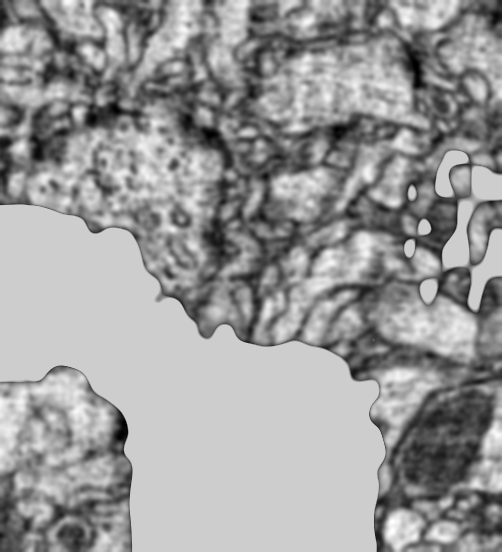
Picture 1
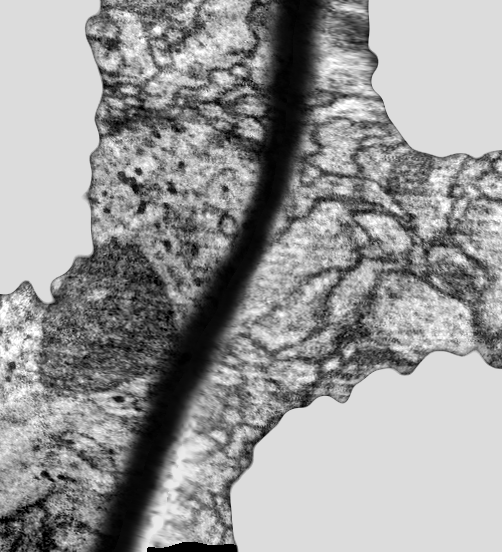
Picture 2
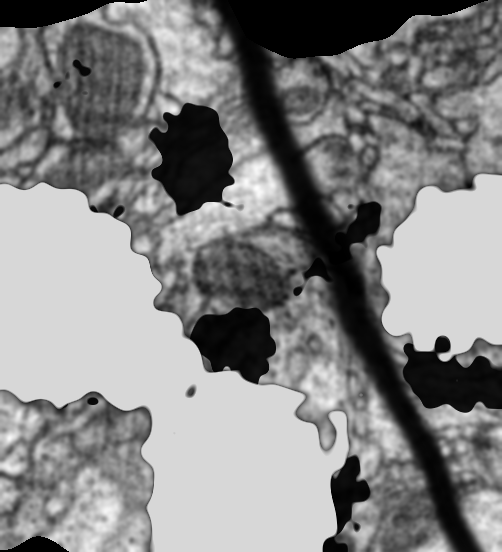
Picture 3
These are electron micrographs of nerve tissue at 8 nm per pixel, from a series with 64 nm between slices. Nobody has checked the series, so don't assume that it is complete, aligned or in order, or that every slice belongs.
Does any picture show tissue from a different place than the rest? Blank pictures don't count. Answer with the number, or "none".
none

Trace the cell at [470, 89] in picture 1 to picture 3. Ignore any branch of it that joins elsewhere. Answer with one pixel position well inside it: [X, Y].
[442, 76]

